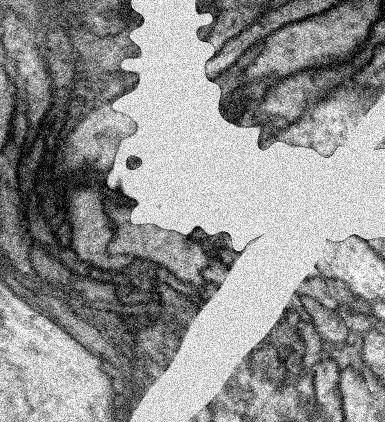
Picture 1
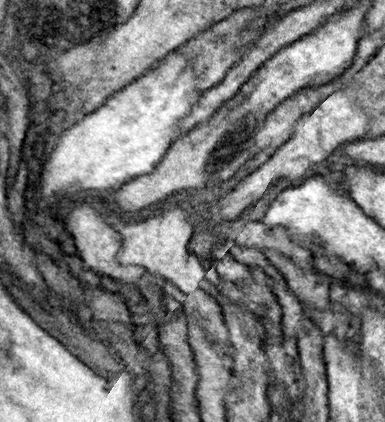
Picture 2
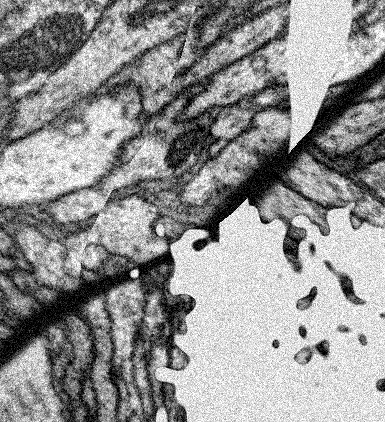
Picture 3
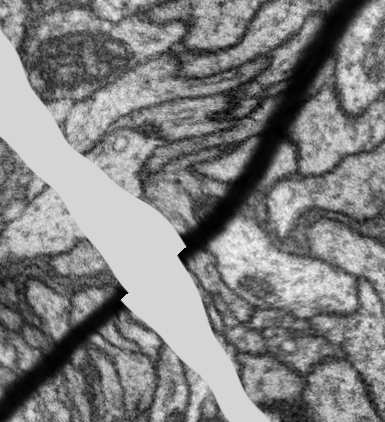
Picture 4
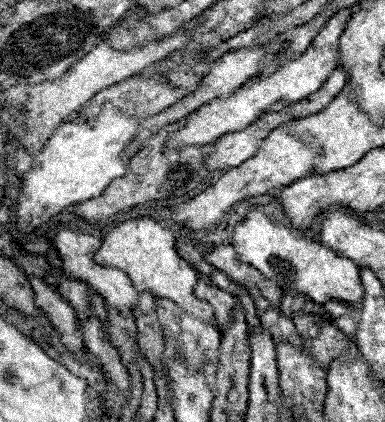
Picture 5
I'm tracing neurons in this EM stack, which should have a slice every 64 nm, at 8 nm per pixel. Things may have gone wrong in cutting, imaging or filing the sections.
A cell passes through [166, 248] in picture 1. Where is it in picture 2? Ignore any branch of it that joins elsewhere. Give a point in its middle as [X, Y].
[163, 246]

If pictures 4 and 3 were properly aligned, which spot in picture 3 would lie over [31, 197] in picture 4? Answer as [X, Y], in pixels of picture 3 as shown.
[0, 149]

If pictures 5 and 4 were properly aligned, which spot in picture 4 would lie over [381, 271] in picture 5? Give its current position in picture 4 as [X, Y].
[380, 288]

